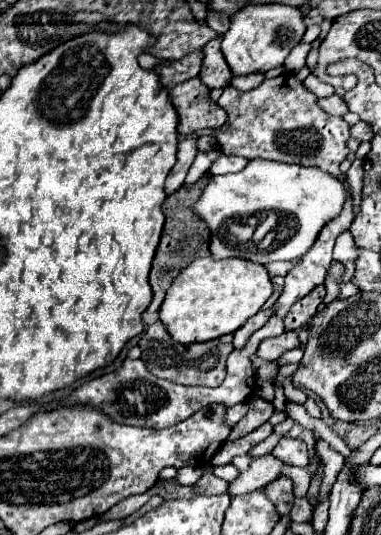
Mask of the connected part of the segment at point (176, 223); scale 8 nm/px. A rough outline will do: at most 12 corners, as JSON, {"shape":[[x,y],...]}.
{"shape":[[207,181],[163,203],[165,229],[149,283],[147,325],[159,319],[165,291],[195,257],[209,255],[207,225],[191,205]]}

